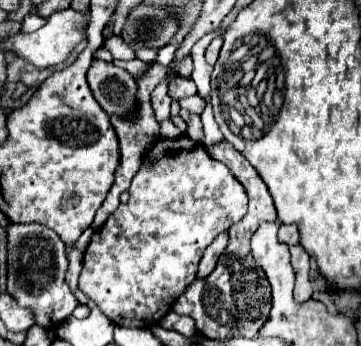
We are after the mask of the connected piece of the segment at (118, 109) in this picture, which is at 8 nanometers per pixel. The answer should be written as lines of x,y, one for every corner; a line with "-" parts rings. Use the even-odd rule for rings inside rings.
95,58
87,72
87,82
107,116
127,118
139,112
137,80
127,70

